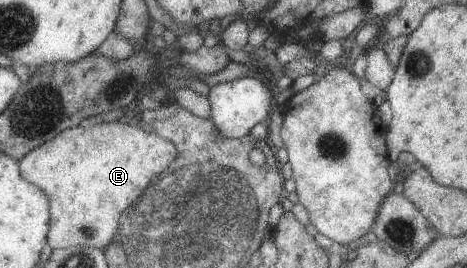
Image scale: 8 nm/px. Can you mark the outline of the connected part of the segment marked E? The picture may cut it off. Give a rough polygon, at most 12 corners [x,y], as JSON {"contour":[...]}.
{"contour":[[118,121],[19,159],[46,195],[47,243],[103,250],[177,154]]}

